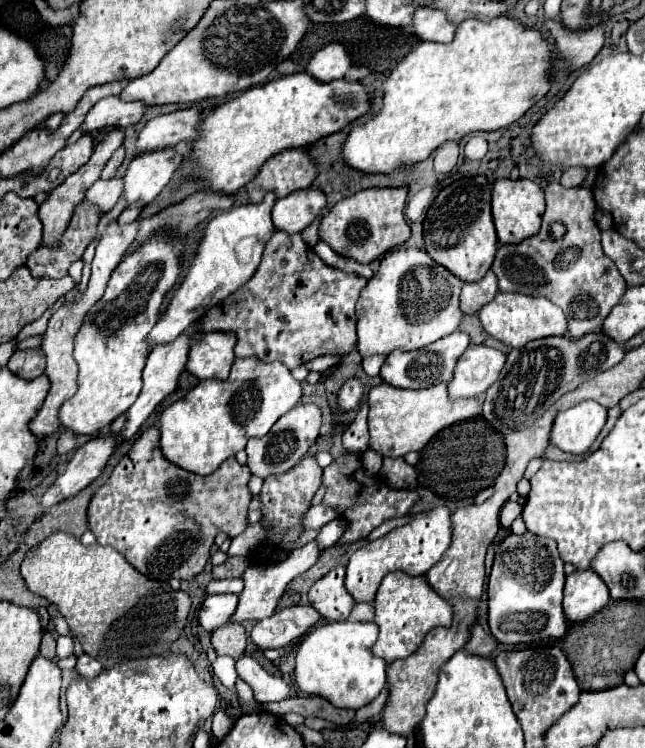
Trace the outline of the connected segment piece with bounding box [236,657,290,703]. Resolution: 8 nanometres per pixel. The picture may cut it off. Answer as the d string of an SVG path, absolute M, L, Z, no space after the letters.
M242 657L240 661L236 661L236 671L238 677L242 677L252 687L256 701L268 703L290 697L290 687L284 683L284 679L266 673L252 657Z

